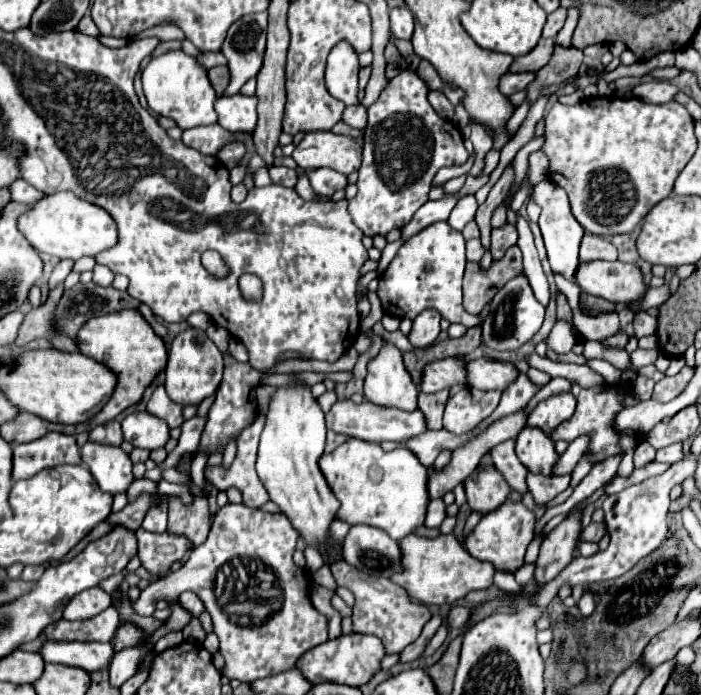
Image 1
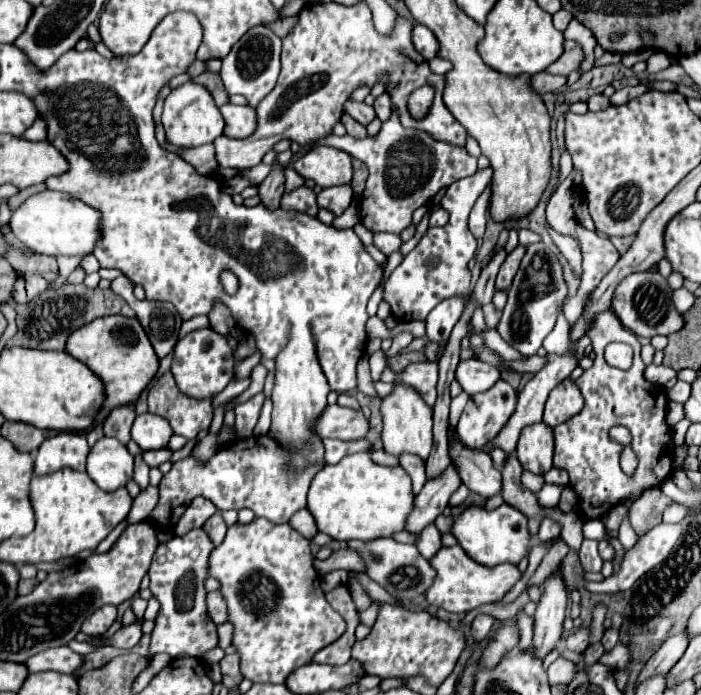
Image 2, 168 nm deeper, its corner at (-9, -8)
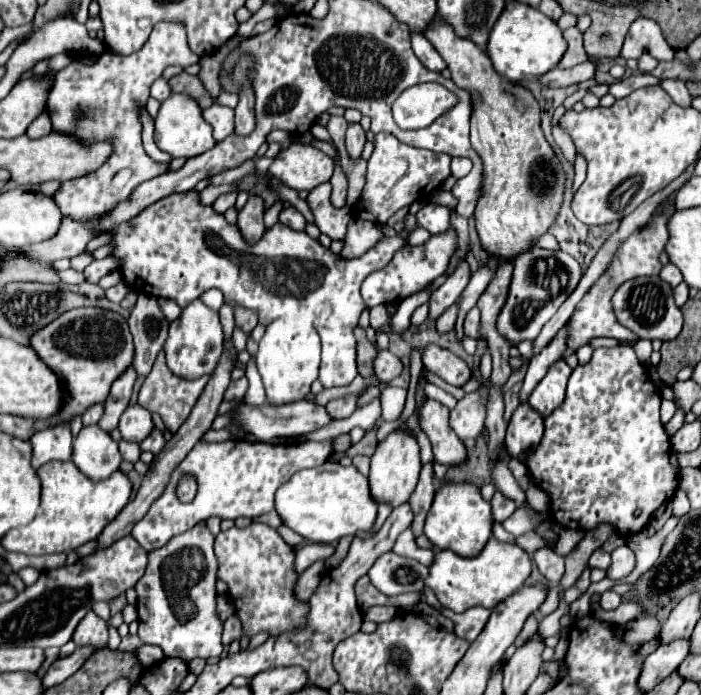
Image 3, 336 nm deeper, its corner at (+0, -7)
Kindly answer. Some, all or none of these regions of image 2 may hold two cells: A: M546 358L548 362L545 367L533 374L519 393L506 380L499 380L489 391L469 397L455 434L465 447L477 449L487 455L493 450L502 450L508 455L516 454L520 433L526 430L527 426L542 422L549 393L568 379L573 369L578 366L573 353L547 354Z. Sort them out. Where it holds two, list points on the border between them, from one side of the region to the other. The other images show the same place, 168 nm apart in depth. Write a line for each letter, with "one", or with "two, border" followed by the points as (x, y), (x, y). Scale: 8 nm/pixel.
A: two, border (518, 393), (514, 411), (505, 424), (495, 436), (477, 449)

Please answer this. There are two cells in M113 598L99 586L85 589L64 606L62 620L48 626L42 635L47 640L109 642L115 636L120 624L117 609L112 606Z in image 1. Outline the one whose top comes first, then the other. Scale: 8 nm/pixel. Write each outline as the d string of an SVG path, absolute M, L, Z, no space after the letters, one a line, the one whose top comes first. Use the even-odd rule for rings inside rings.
M99 586L85 589L64 606L63 618L70 622L93 619L113 605L113 598Z
M113 606L108 607L93 619L70 622L65 618L48 626L43 636L47 640L68 642L109 642L119 626L119 614Z

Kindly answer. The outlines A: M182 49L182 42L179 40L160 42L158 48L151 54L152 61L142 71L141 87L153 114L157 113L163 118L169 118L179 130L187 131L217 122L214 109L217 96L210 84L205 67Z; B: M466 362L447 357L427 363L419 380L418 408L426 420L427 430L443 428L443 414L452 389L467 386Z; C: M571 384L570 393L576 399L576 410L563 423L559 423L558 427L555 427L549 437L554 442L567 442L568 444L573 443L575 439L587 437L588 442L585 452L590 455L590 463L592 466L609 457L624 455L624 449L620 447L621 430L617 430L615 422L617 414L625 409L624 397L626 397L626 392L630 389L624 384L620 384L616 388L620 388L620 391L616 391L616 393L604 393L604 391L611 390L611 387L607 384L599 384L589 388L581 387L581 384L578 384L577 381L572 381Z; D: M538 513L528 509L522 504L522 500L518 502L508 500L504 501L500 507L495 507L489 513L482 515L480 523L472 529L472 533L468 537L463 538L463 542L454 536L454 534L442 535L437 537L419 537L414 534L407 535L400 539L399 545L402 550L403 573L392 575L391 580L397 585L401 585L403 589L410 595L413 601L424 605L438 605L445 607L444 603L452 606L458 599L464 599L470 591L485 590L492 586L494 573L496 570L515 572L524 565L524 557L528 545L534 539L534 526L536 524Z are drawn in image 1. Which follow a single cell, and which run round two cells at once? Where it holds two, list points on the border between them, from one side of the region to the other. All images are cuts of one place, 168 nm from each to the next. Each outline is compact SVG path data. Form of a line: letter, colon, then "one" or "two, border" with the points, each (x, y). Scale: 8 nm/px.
A: two, border (181, 50), (168, 50), (152, 59)
B: two, border (451, 389), (443, 387), (431, 393), (421, 394)
C: one
D: two, border (462, 543), (473, 556), (479, 560), (489, 561), (496, 569)

